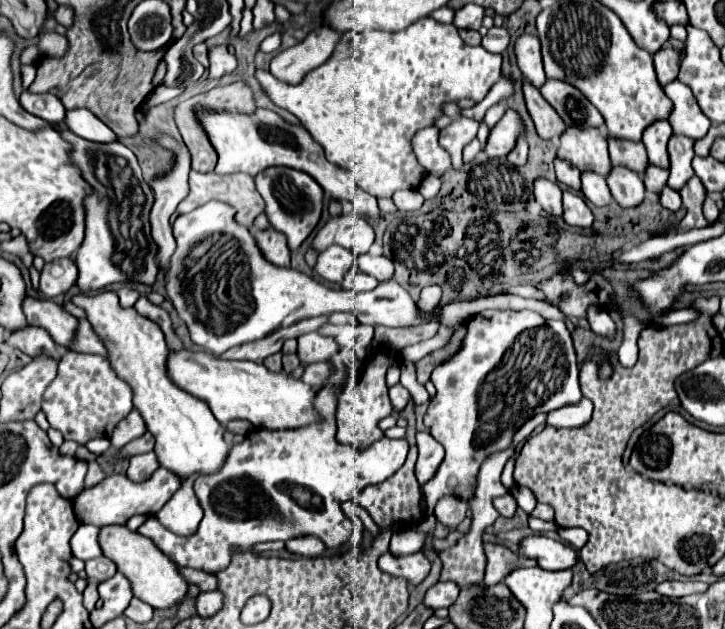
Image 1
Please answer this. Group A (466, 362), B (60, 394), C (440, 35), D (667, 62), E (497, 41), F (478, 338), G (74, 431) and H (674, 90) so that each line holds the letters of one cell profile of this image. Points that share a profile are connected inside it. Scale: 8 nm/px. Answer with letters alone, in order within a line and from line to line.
A F
B G
C
D
E
H

